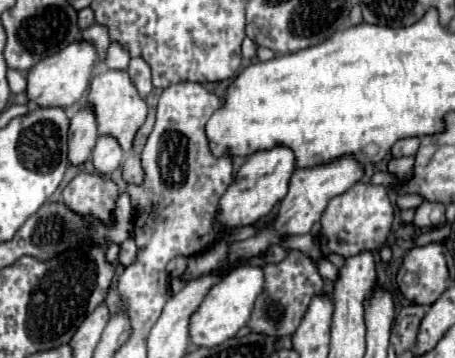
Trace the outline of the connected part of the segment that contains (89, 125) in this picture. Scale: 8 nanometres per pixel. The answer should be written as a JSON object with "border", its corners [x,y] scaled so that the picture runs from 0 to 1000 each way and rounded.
{"border":[[[178,299],[156,327],[152,355],[152,455],[174,466],[196,439],[213,399],[213,349],[200,299]]]}

